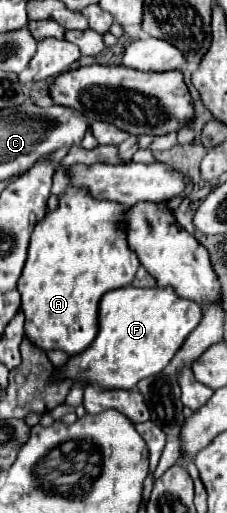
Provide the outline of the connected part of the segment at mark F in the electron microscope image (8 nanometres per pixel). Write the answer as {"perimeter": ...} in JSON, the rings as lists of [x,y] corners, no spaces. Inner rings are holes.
{"perimeter":[[[126,285],[122,289],[114,289],[106,293],[100,301],[100,331],[94,343],[82,351],[80,355],[74,355],[68,359],[68,363],[58,369],[58,375],[66,375],[72,381],[86,379],[92,385],[100,385],[104,389],[134,389],[136,383],[144,377],[160,373],[174,353],[182,347],[188,333],[200,323],[202,319],[202,307],[190,299],[182,299],[176,295],[174,287],[134,287]]]}

